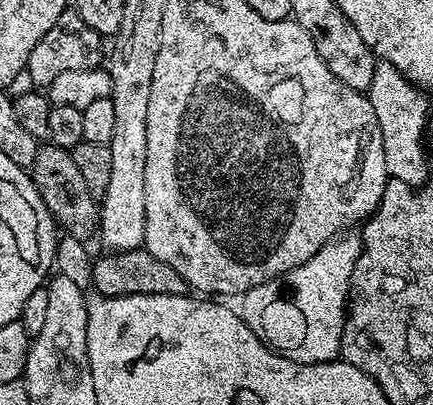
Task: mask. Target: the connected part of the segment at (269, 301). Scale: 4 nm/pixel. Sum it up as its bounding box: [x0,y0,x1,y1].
[239,234,360,364]

